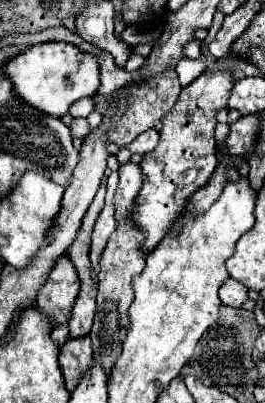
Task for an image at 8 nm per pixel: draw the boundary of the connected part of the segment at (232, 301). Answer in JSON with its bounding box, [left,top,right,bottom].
[220,278,248,308]

